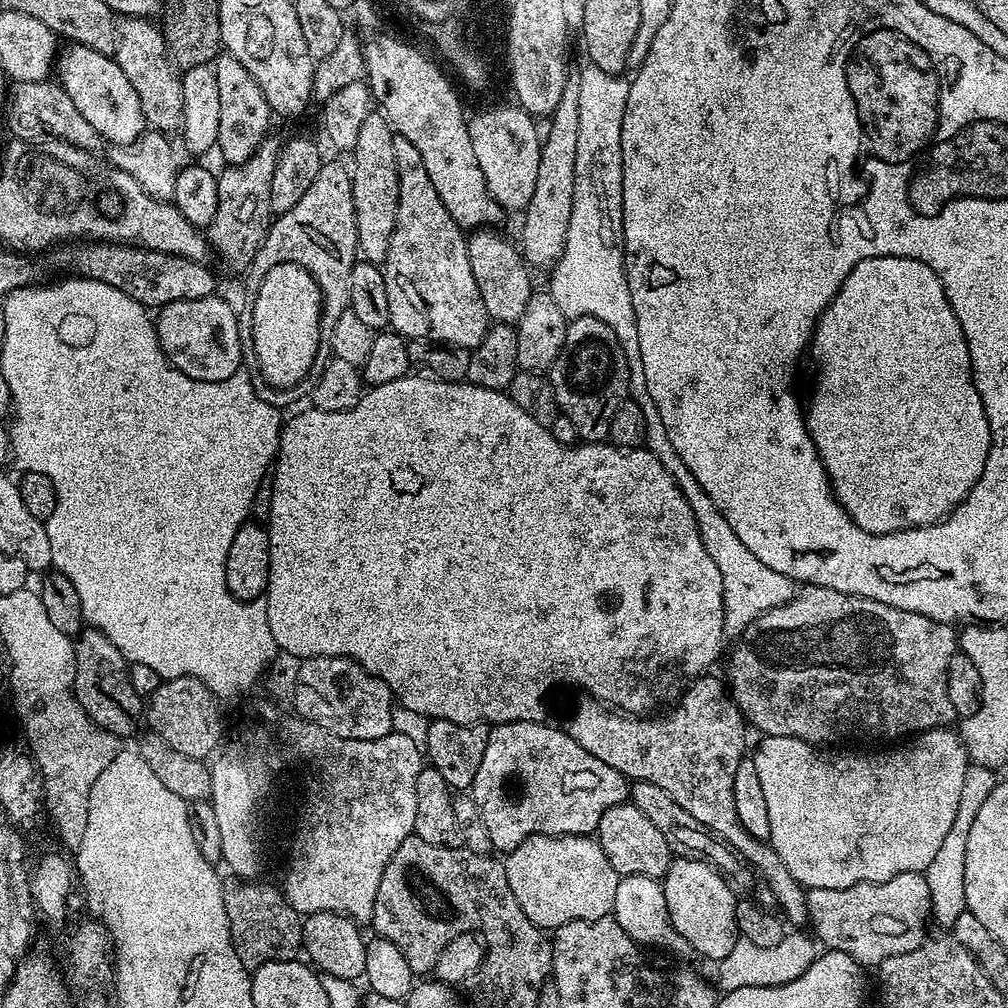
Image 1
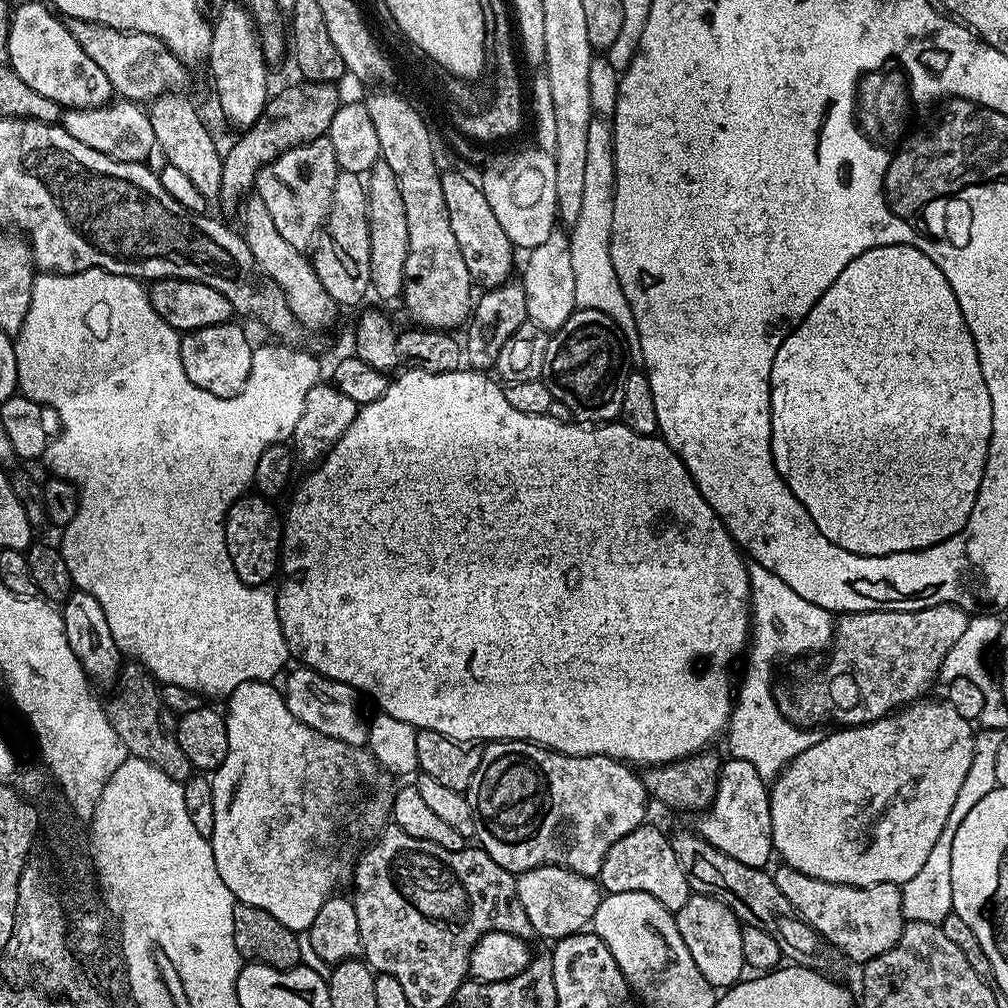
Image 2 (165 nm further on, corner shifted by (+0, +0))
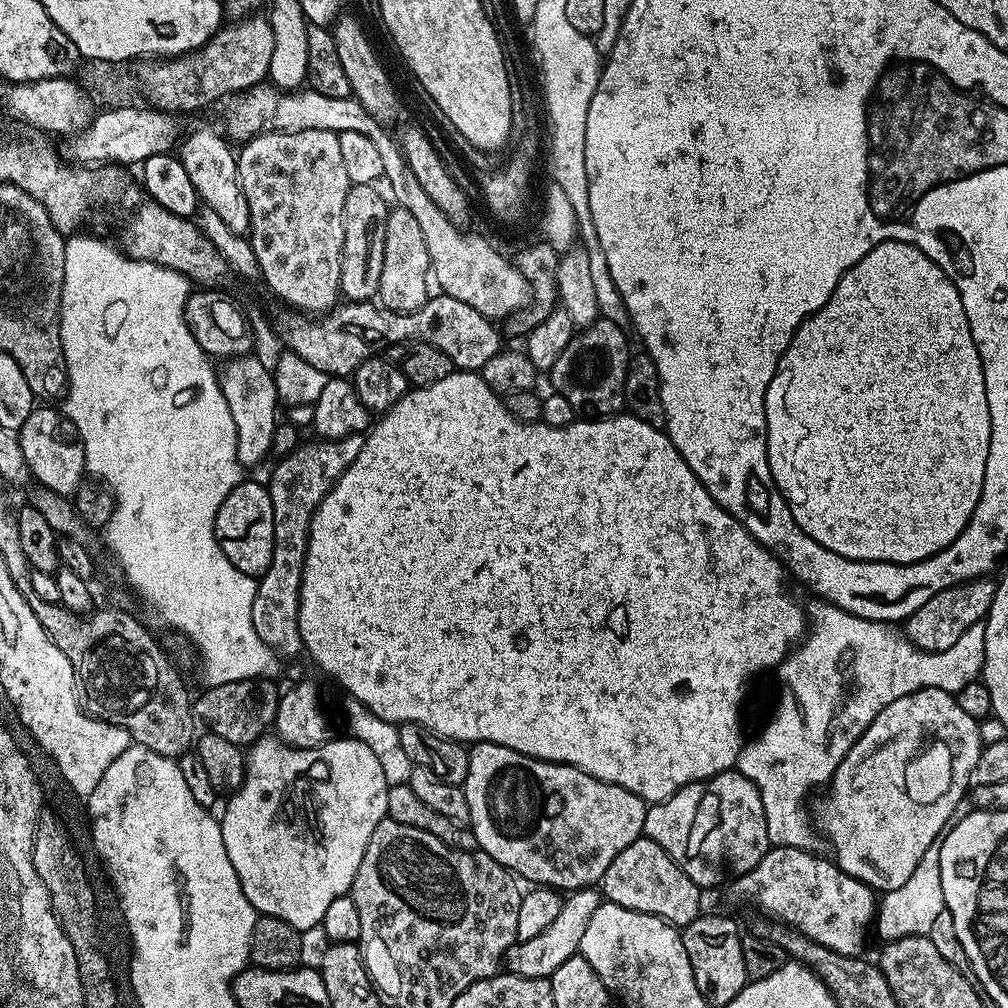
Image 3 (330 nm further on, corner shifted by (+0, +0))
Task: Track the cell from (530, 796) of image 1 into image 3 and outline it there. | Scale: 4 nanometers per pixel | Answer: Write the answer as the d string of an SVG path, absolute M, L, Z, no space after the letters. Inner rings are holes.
M476 742L468 748L468 769L462 787L466 806L470 806L468 824L477 849L521 881L529 880L529 885L557 890L599 885L610 862L614 862L630 842L641 839L648 813L646 801L622 786L602 782L569 764L539 760L490 742Z

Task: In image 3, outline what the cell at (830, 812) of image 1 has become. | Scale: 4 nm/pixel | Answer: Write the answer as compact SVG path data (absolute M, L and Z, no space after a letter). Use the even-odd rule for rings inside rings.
M923 688L914 694L906 694L902 698L898 698L898 702L890 702L890 706L886 706L886 710L882 710L882 714L878 714L878 718L874 718L874 722L870 722L870 726L862 734L862 738L858 738L858 742L854 742L854 746L850 748L850 754L846 754L846 758L842 758L842 762L838 762L838 770L834 770L832 779L826 785L828 801L824 804L825 829L823 828L823 831L826 833L827 843L828 840L832 843L833 854L831 853L831 855L834 857L836 865L843 872L858 878L877 893L883 894L890 890L898 890L898 886L902 886L902 882L907 882L910 874L914 874L918 862L922 862L922 854L926 854L926 850L930 850L930 846L941 839L942 833L949 827L953 817L957 815L956 807L963 800L965 803L970 792L970 785L974 780L974 766L978 766L978 754L981 747L979 723L974 718L970 718L970 714L966 714L966 710L962 710L962 706L958 706L955 695L945 688Z

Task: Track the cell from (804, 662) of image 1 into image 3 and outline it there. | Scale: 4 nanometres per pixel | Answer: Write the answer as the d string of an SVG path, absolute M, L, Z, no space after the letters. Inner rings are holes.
M981 578L968 580L964 584L955 584L934 594L934 598L926 602L926 606L922 606L913 616L908 617L906 621L908 639L927 652L941 652L954 646L954 642L962 638L962 634L970 625L979 624L987 617L996 593L996 585L995 579Z

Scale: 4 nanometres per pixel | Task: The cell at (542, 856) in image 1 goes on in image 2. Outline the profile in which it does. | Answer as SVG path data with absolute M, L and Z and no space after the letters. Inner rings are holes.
M544 864L541 868L526 870L516 876L518 902L530 918L535 935L545 936L548 942L566 938L575 932L585 931L591 925L602 899L602 889L593 877L583 876L569 868Z

